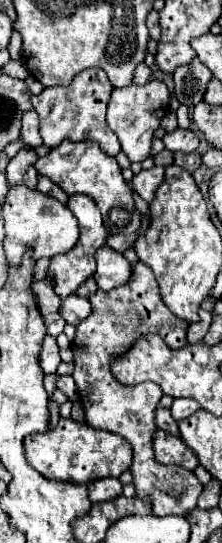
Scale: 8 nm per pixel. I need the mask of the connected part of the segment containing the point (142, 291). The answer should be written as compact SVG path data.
M137 263L133 267L133 277L127 285L115 287L111 291L93 293L89 297L93 313L79 323L77 335L73 341L73 361L75 371L73 379L77 383L77 391L81 395L81 403L85 409L85 421L93 429L113 431L125 437L133 447L133 485L139 497L151 499L153 515L185 515L193 507L197 507L197 497L201 495L203 485L195 477L193 471L183 469L179 465L159 465L153 455L153 433L155 433L155 409L163 395L157 385L119 385L113 373L109 371L111 361L129 349L129 345L147 333L157 333L171 349L179 349L187 345L185 333L189 323L175 317L161 299L157 279L149 267Z

